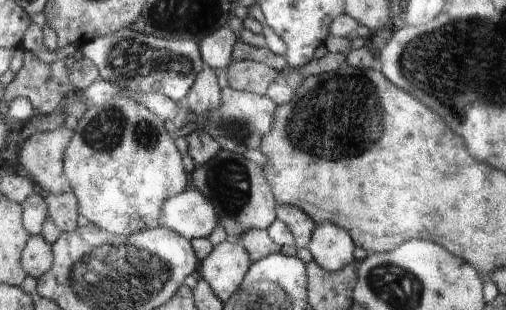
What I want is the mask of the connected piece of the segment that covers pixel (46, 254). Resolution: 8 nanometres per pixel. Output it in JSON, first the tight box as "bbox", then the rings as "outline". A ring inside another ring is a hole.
{"bbox":[22,235,52,279],"outline":[[[40,235],[30,236],[22,253],[22,266],[26,274],[39,279],[47,270],[50,270],[52,263],[51,245],[44,241]]]}

